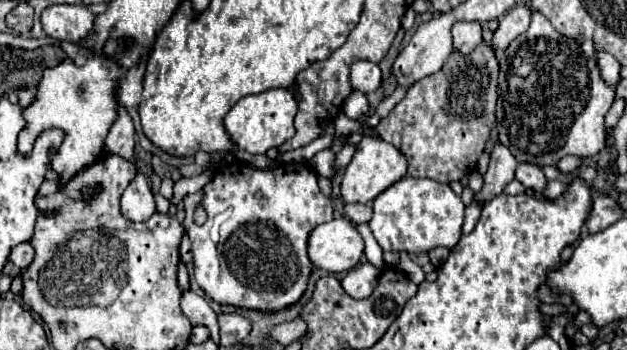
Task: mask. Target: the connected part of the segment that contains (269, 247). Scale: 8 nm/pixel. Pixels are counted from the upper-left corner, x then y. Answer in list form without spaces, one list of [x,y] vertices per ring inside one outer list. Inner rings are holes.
[[[231,163],[183,203],[187,213],[183,227],[191,239],[195,281],[213,301],[279,311],[301,299],[313,269],[307,257],[309,231],[333,219],[331,199],[321,193],[309,167],[283,163],[277,169],[261,171]],[[197,205],[203,205],[207,213],[203,225],[193,223]]]

